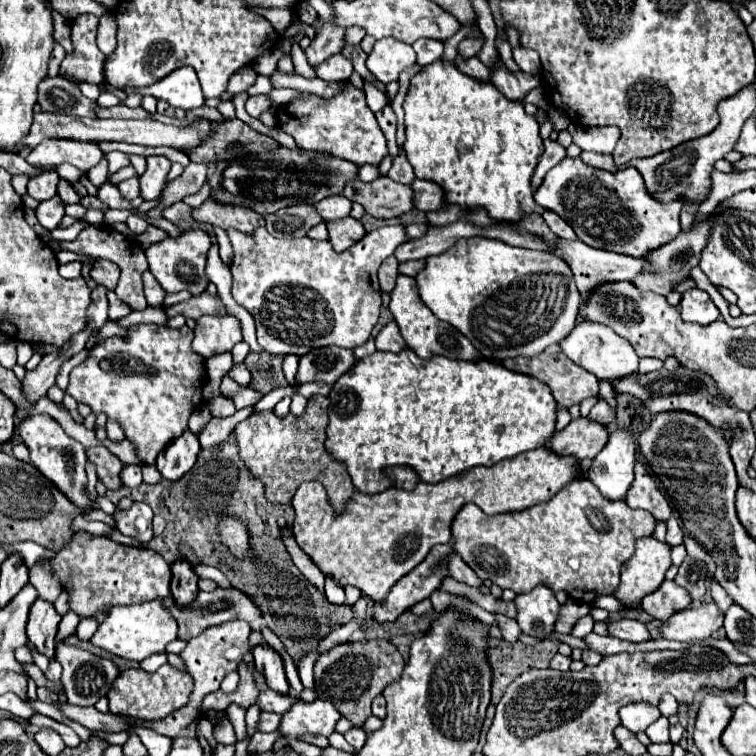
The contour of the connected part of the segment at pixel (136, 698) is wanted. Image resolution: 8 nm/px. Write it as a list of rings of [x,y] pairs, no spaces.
[[[169,663],[161,665],[155,673],[147,673],[143,669],[129,669],[119,673],[119,677],[113,681],[107,693],[109,711],[143,721],[159,721],[175,713],[177,709],[185,707],[189,703],[191,691],[193,691],[193,677],[187,671],[181,671]]]

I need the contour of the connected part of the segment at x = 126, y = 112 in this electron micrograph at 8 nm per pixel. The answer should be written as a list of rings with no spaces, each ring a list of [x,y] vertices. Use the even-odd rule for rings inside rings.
[[[123,103],[121,105],[115,105],[115,107],[109,107],[109,109],[103,109],[103,107],[95,107],[95,115],[99,117],[117,117],[117,119],[151,119],[151,115],[147,111],[143,111],[141,107],[137,109],[129,109],[125,107]]]

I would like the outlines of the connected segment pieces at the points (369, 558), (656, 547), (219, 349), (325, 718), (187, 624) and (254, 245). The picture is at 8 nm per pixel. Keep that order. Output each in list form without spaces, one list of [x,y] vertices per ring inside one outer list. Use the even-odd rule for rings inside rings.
[[[547,447],[525,451],[491,467],[473,467],[435,485],[417,483],[413,491],[391,487],[377,495],[355,491],[339,511],[329,503],[319,481],[303,483],[293,495],[293,533],[297,545],[339,587],[353,585],[363,597],[383,601],[391,587],[413,571],[437,543],[449,543],[451,521],[465,503],[475,503],[487,515],[523,511],[549,501],[561,487],[583,473],[575,457],[557,457]]]
[[[655,537],[637,539],[635,553],[621,565],[621,581],[613,591],[623,607],[637,607],[641,599],[653,593],[665,579],[665,571],[671,567],[669,545]]]
[[[233,315],[197,319],[193,351],[203,359],[231,351],[237,341],[241,341],[241,323]]]
[[[317,699],[313,703],[297,701],[289,713],[283,715],[281,721],[281,733],[285,733],[287,739],[297,739],[305,733],[319,733],[329,737],[335,731],[337,721],[341,719],[341,713],[335,705],[329,701]]]
[[[233,587],[231,589],[215,589],[211,593],[199,591],[197,597],[195,597],[195,601],[191,605],[185,605],[185,607],[175,605],[173,597],[165,597],[161,601],[161,605],[171,611],[173,619],[179,625],[179,639],[183,639],[183,641],[189,641],[189,639],[201,635],[205,629],[221,625],[221,623],[231,621],[231,619],[243,619],[243,621],[247,621],[251,625],[251,629],[259,629],[261,625],[265,625],[265,621],[261,617],[261,611],[257,609],[257,605],[253,601],[249,601],[249,597],[245,597],[245,593],[241,593],[239,589],[233,589]]]
[[[391,225],[391,227],[379,227],[369,233],[361,241],[357,241],[347,251],[333,251],[329,241],[313,241],[309,237],[303,239],[275,239],[267,233],[265,227],[259,227],[253,237],[245,237],[245,233],[237,233],[235,229],[229,229],[229,239],[233,243],[235,259],[231,265],[233,275],[233,299],[245,307],[257,327],[257,341],[259,345],[273,355],[305,355],[311,349],[327,347],[327,345],[339,345],[339,347],[359,347],[363,345],[377,319],[381,309],[381,289],[377,281],[377,269],[379,265],[393,255],[397,245],[405,241],[403,225]]]

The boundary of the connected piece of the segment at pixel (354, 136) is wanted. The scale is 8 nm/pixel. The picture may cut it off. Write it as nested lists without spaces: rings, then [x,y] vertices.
[[[351,83],[331,99],[301,93],[289,103],[277,107],[277,125],[295,139],[299,149],[329,153],[333,157],[353,161],[359,167],[365,163],[379,165],[387,155],[385,135],[379,129],[373,111],[365,103],[365,93]]]

